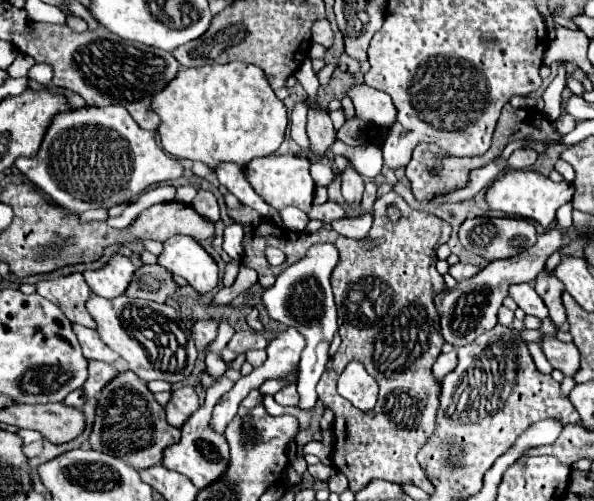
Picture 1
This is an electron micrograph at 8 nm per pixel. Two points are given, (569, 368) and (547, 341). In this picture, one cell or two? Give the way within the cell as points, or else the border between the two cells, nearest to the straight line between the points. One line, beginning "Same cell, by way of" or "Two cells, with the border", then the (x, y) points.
Same cell, by way of (566, 349)

